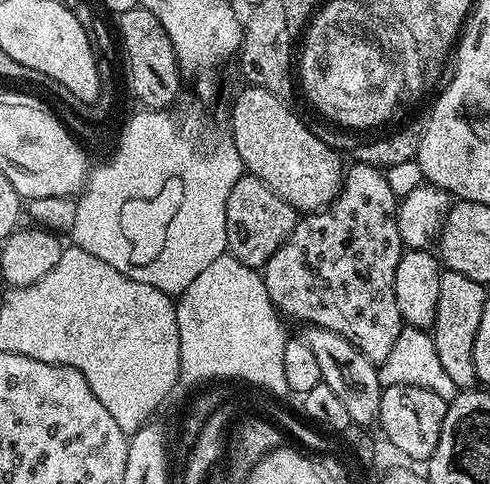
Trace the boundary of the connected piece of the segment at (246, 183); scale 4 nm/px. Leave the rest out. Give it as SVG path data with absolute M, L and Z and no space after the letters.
M244 173L232 185L227 201L226 251L244 265L255 269L265 268L266 263L288 241L292 229L298 224L299 212L292 204L284 201L260 177Z

